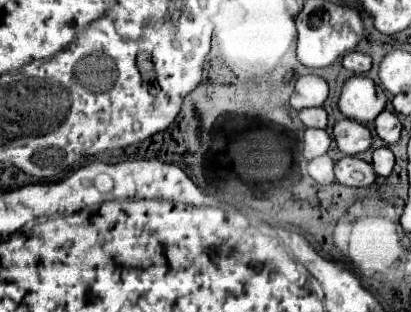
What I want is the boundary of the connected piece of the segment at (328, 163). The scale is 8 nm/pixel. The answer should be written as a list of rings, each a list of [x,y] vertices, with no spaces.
[[[318,156],[318,158],[312,158],[308,162],[308,174],[318,182],[318,184],[332,184],[336,178],[332,174],[332,166],[334,166],[334,160],[330,156]]]

